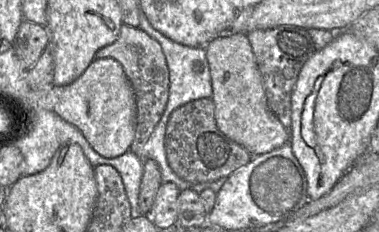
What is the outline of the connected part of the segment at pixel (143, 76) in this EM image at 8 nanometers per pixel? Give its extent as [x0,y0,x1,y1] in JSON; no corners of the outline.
[95,24,169,160]

